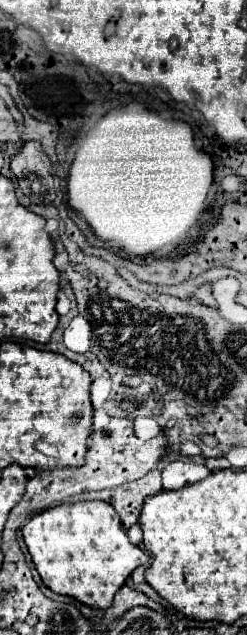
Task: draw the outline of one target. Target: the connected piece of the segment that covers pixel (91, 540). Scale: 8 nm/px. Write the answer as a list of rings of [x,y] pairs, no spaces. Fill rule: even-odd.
[[[77,501],[45,509],[23,527],[23,539],[43,583],[61,595],[69,595],[89,607],[107,609],[117,589],[149,555],[127,537],[113,505],[105,501]]]

